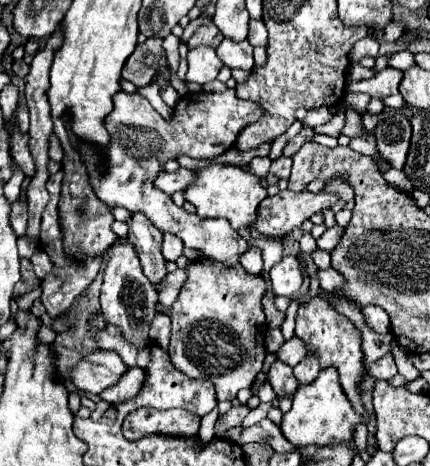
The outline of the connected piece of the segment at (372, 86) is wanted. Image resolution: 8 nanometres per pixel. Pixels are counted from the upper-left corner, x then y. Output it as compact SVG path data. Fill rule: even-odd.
M384 68L380 72L376 72L372 78L362 80L362 82L354 82L348 84L348 88L352 92L364 92L372 98L378 98L384 102L384 106L388 108L402 108L404 98L398 92L398 84L400 84L400 70L394 68Z

